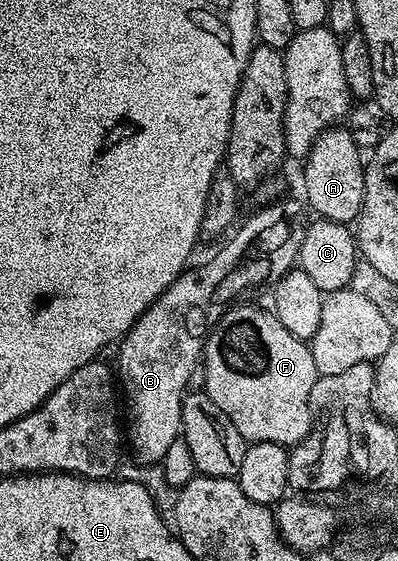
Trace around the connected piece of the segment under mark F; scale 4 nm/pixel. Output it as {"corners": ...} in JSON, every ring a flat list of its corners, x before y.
{"corners":[[253,304,234,305,226,310,225,315,211,327,209,337,205,340,205,353,203,355,203,369,205,371,205,388,203,392,211,400,215,400,215,404,219,404,219,408,223,408,223,412,227,412,231,424,235,424,235,428,239,428,239,436,243,436,246,443,270,442,271,444,292,448,306,438,313,426,313,410,309,407,309,397,311,396,311,388,316,384,319,377,315,368,315,360,311,356,309,346,302,339,291,336,291,332,287,332,287,328,283,328,283,324,278,320,276,314,268,309,265,309,266,311,260,310,257,306,249,305]]}

